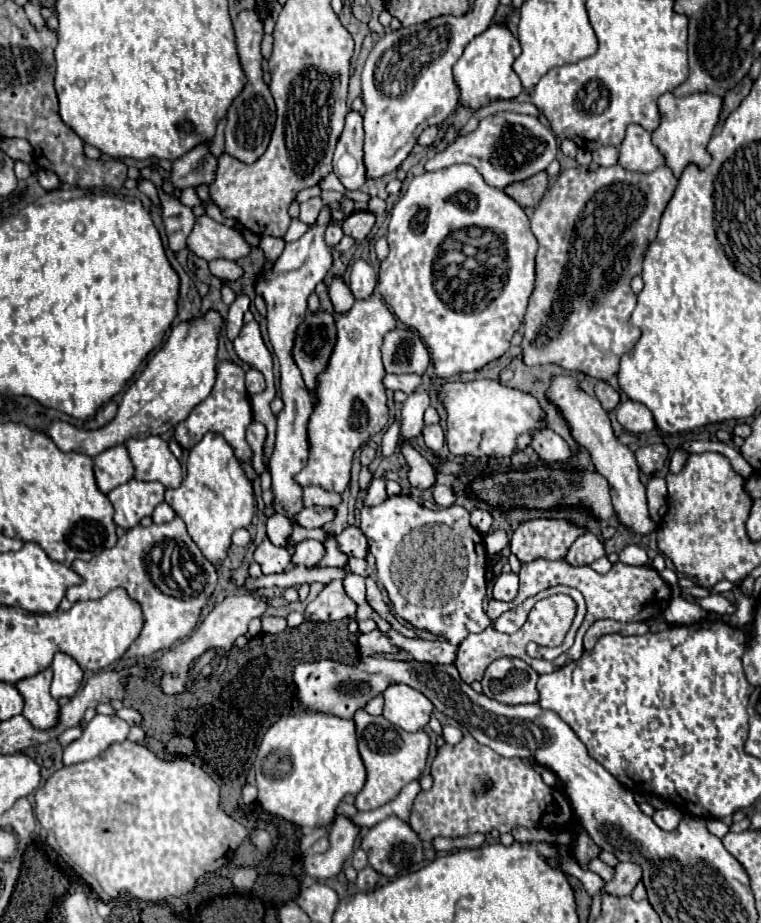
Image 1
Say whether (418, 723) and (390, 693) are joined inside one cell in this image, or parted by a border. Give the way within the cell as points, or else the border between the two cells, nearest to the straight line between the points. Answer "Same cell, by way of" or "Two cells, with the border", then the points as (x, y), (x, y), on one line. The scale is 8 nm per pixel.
Same cell, by way of (411, 705)

